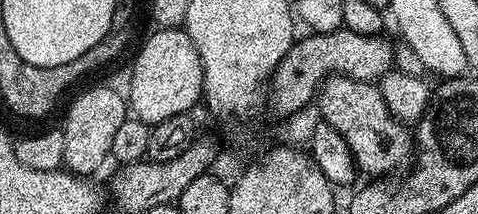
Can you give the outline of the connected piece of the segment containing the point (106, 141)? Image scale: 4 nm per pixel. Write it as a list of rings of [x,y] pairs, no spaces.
[[[89,87],[82,95],[77,95],[73,99],[73,104],[69,107],[69,112],[65,115],[65,124],[60,128],[63,133],[63,164],[64,170],[72,171],[74,175],[82,177],[96,176],[96,171],[100,169],[109,159],[109,150],[111,149],[111,141],[115,137],[115,133],[119,129],[119,125],[123,125],[123,121],[127,118],[127,99],[124,94],[121,95],[113,87]]]

